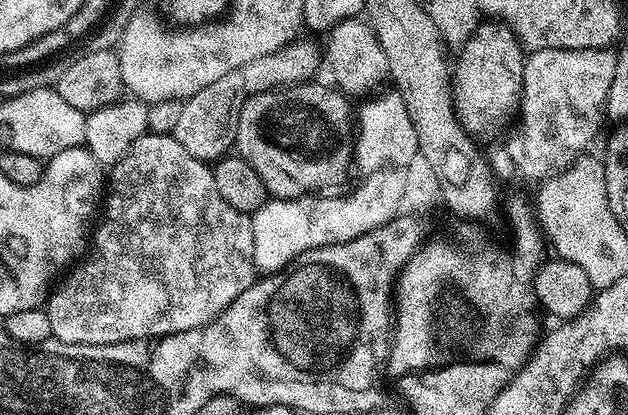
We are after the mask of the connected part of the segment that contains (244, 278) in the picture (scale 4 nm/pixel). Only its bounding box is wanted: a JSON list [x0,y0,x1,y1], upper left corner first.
[47,132,254,344]

